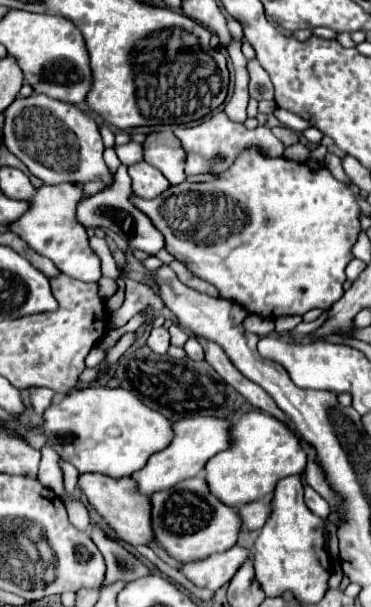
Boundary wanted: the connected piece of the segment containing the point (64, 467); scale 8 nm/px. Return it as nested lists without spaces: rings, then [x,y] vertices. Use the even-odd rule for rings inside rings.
[[[59,461],[59,467],[63,471],[63,479],[65,479],[65,489],[67,493],[73,493],[73,495],[79,495],[79,489],[77,489],[77,479],[79,479],[79,473],[67,463],[67,461]]]

